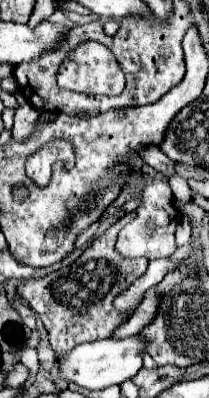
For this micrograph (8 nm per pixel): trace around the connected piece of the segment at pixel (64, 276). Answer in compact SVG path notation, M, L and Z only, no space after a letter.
M101 240L93 242L73 264L63 266L41 278L31 278L19 284L19 294L27 300L31 310L41 318L49 344L55 352L69 352L81 342L107 338L123 324L113 308L113 298L135 278L147 270L149 260L127 260L115 252L115 244L107 248Z

